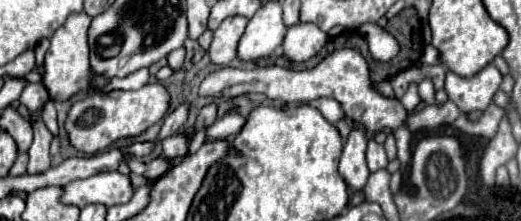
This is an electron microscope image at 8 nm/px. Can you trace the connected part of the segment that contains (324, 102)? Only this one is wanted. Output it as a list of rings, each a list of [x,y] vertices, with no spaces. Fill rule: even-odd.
[[[320,97],[320,99],[314,99],[310,103],[300,103],[300,105],[310,105],[310,107],[316,107],[326,121],[330,123],[336,123],[338,119],[344,117],[344,111],[340,109],[340,103],[334,101],[334,99],[326,99],[326,97]]]

